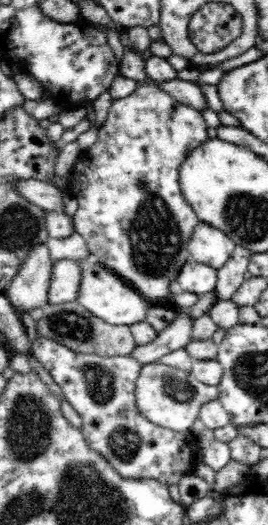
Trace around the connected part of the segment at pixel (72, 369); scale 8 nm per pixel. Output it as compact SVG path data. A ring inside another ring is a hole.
M43 337L36 338L31 349L82 418L79 428L90 449L104 457L122 477L153 479L170 485L192 472L200 450L194 435L160 427L136 409L134 387L142 365L133 357L78 353Z

